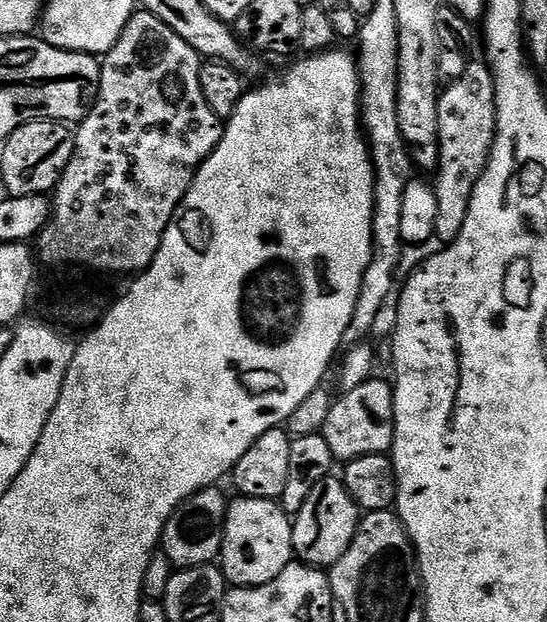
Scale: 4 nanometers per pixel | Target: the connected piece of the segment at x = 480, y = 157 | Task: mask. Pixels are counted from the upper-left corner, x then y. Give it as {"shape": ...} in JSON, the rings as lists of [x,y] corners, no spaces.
{"shape":[[[467,61],[460,80],[449,83],[438,95],[438,179],[432,182],[437,203],[434,236],[446,244],[460,236],[460,228],[468,220],[468,204],[472,204],[472,192],[490,163],[490,149],[498,130],[494,74],[485,61],[474,61]]]}

